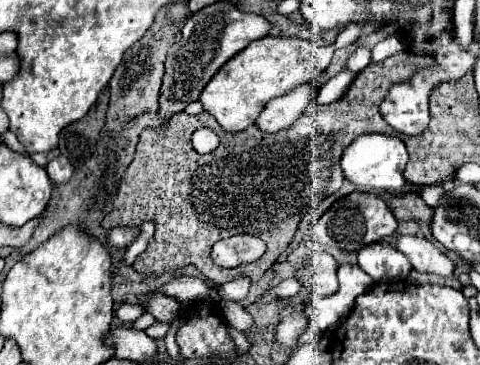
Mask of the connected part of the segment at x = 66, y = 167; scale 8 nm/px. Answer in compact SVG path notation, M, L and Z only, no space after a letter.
M64 155L52 159L52 161L48 163L48 167L46 167L46 173L48 173L48 177L50 177L50 181L52 181L54 185L66 183L66 181L72 177L72 171L74 171L74 169L72 169L72 163L70 163Z

